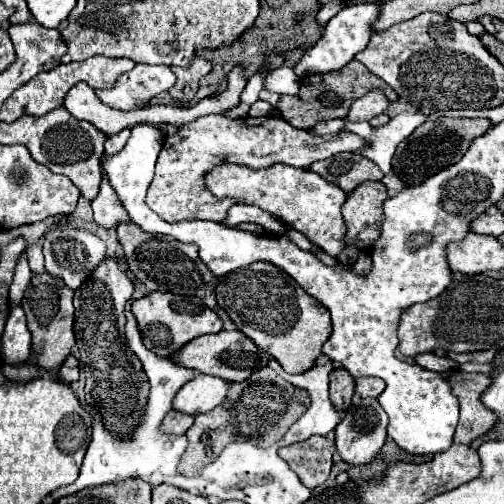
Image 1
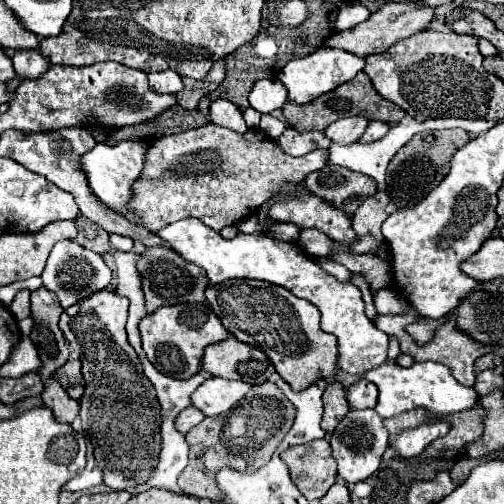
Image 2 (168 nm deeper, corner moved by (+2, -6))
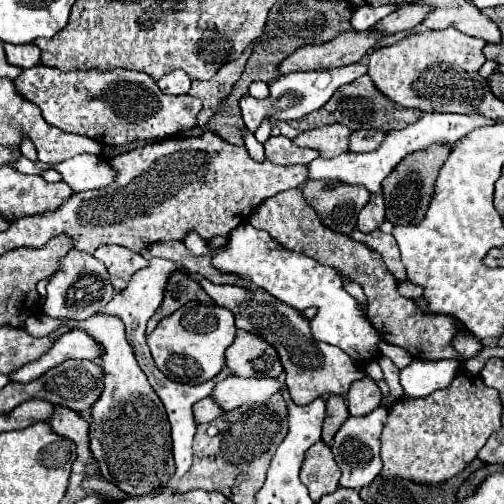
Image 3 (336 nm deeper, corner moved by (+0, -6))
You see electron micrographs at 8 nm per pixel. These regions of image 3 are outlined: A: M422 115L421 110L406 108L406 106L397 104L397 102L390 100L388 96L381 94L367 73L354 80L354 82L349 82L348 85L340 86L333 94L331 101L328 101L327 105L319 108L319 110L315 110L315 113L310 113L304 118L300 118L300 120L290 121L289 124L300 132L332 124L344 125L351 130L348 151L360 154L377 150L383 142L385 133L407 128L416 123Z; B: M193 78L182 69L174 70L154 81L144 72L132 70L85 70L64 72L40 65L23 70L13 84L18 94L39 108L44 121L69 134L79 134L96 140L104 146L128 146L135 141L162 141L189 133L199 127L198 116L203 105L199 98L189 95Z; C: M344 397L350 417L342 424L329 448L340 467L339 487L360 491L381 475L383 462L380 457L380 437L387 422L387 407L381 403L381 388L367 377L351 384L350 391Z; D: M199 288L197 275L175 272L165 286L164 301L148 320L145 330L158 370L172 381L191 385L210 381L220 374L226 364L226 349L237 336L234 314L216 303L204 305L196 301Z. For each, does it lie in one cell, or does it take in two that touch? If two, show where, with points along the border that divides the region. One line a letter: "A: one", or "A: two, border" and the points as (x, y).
A: two, border (351, 131), (372, 128), (379, 129), (384, 133)
B: two, border (157, 81), (157, 85), (165, 93), (173, 95), (188, 94)
C: two, border (382, 404), (364, 415), (350, 417)
D: two, border (195, 301), (187, 301), (172, 313), (166, 315), (148, 336)

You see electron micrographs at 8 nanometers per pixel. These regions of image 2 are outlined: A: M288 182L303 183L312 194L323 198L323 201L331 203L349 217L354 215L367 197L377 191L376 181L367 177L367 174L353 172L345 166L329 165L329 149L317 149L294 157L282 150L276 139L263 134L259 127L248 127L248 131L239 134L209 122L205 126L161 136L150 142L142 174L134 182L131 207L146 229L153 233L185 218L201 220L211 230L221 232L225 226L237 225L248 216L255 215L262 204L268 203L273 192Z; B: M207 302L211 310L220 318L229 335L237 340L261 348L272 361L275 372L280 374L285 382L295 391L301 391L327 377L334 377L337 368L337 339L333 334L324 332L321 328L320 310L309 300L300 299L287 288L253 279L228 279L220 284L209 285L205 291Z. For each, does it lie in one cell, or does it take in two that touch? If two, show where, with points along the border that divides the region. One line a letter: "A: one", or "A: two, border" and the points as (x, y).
A: two, border (328, 165), (312, 171), (303, 182)
B: one

